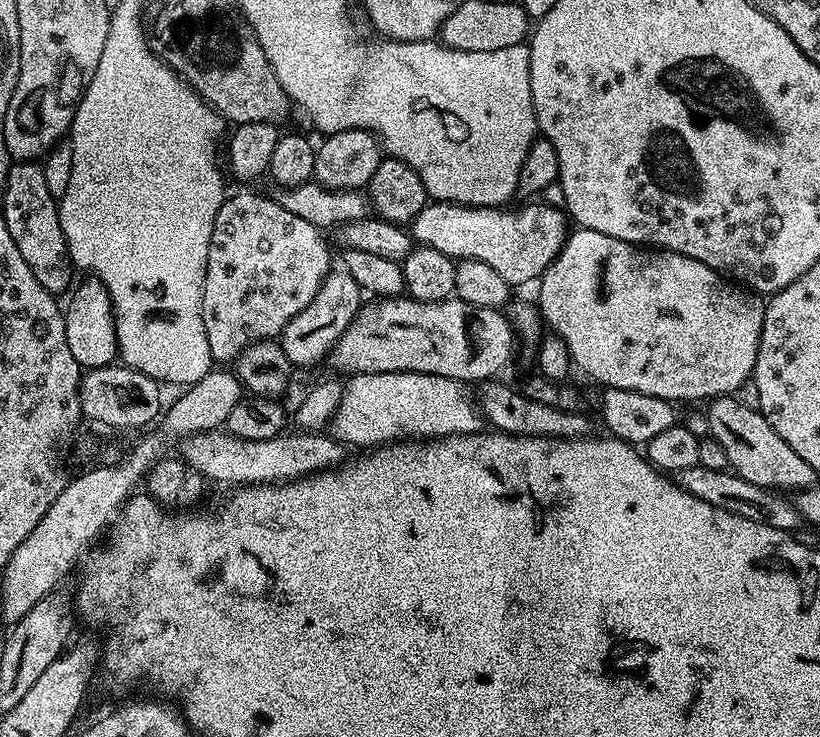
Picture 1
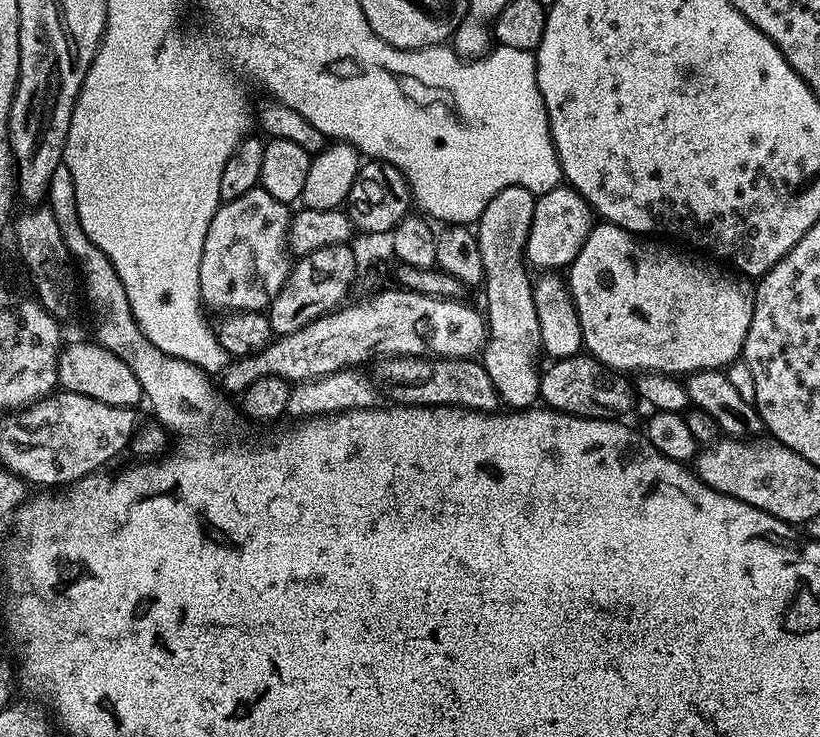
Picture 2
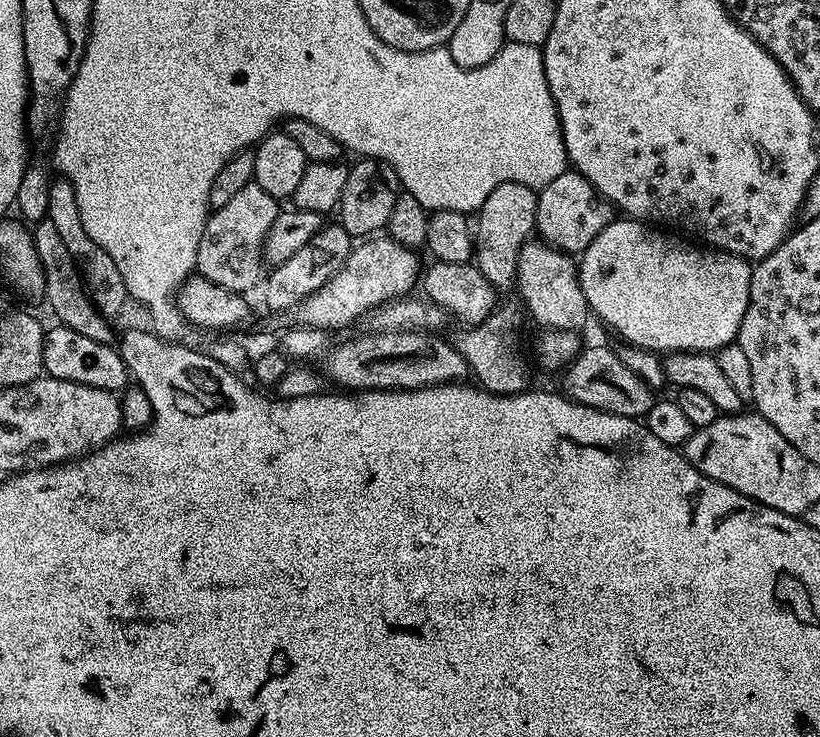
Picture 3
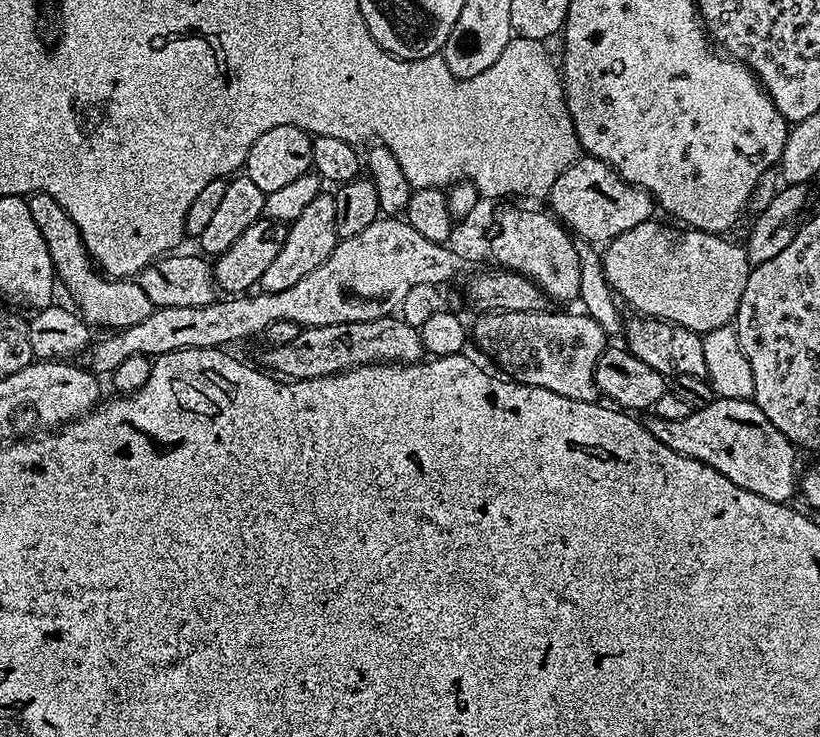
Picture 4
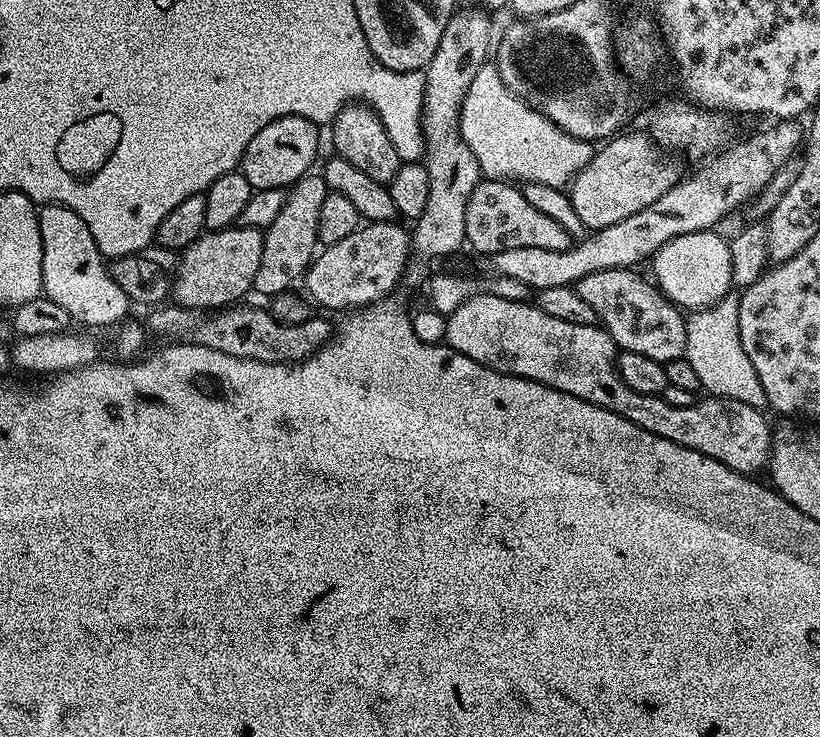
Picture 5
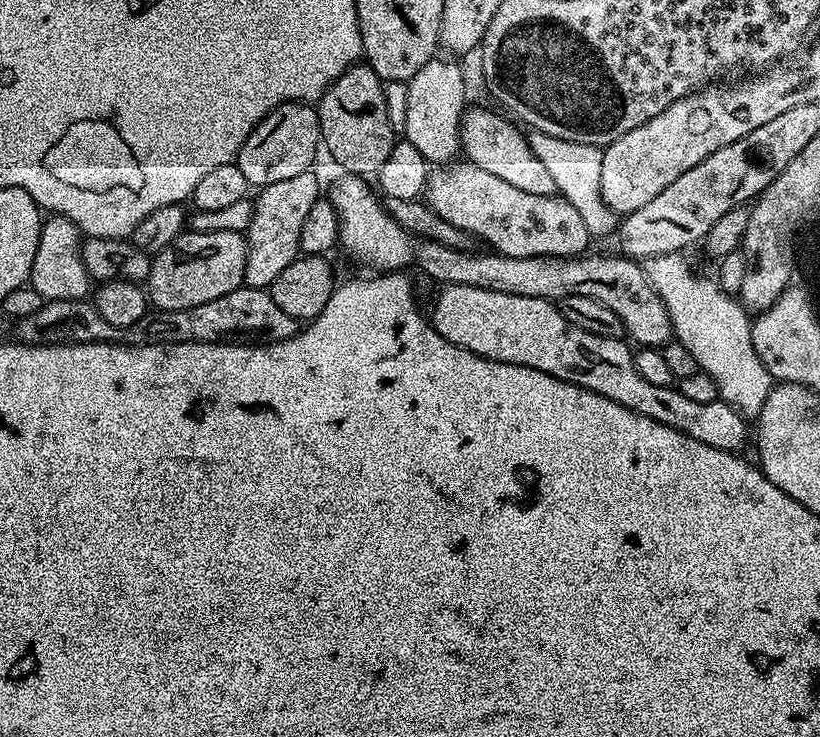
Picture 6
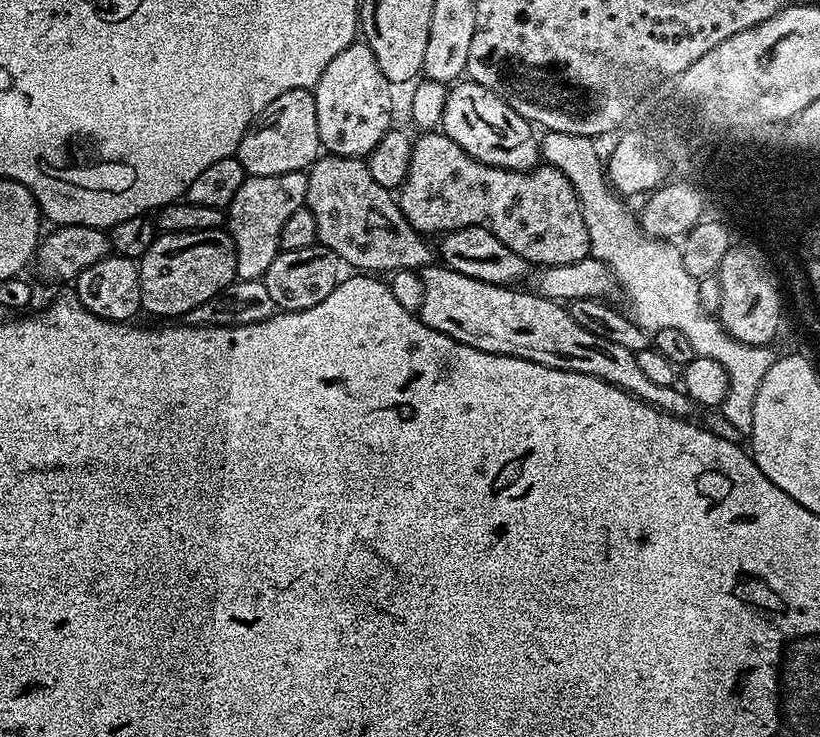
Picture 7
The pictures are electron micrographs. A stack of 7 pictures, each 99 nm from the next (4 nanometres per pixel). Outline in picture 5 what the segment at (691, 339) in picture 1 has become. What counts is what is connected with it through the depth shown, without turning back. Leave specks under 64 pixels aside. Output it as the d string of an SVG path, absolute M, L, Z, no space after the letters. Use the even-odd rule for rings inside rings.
M695 231L671 239L651 257L652 274L657 288L672 303L684 310L703 310L724 299L733 287L728 240L717 231Z

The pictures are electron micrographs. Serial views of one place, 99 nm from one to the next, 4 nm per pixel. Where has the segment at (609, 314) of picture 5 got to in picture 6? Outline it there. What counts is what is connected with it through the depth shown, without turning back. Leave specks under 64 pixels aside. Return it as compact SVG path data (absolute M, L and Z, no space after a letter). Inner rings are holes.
M351 174L341 177L341 180L333 182L330 193L332 205L338 214L338 244L354 259L369 264L372 270L398 272L407 269L407 264L417 260L424 267L425 274L430 279L437 280L437 285L440 286L478 286L478 290L494 290L502 294L518 294L526 298L542 298L553 302L558 302L570 294L582 294L582 298L594 298L594 302L602 302L602 306L614 310L624 327L624 336L633 345L663 349L664 345L673 339L672 323L666 306L650 286L643 267L635 260L629 260L628 257L619 254L582 254L577 258L549 258L501 256L492 250L454 250L433 240L417 239L398 222L394 222L394 218L384 209L381 197L365 177Z

